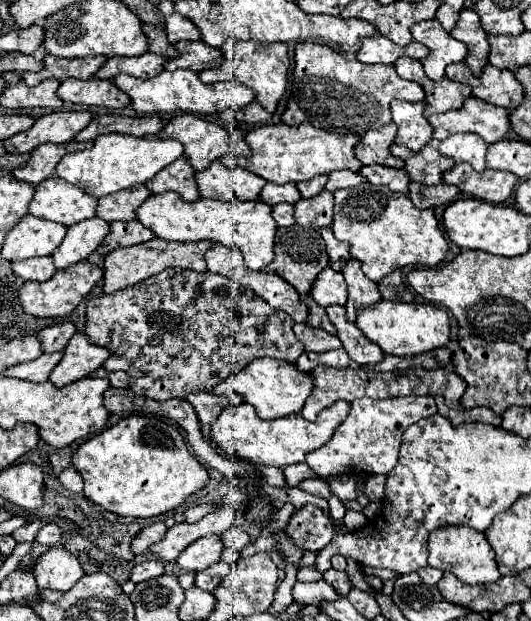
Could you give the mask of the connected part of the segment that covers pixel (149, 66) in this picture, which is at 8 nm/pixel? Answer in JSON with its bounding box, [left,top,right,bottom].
[95,51,167,79]

